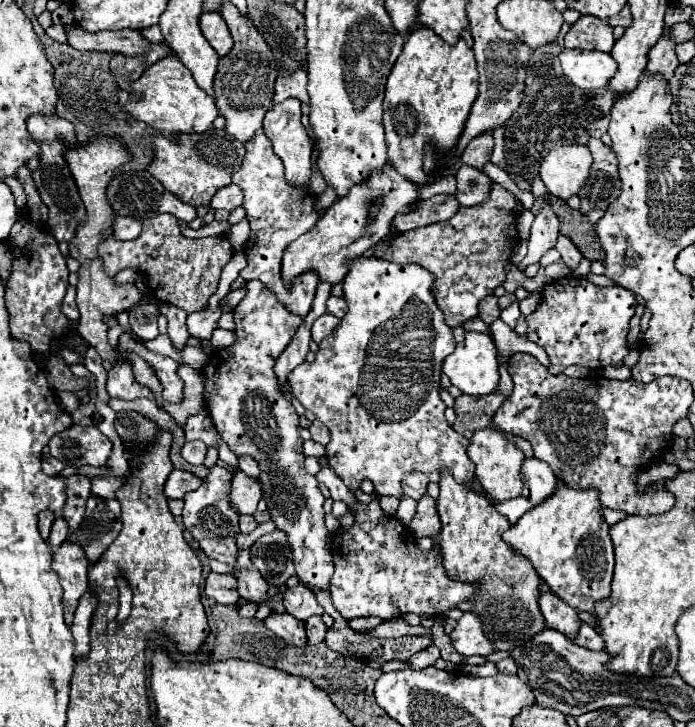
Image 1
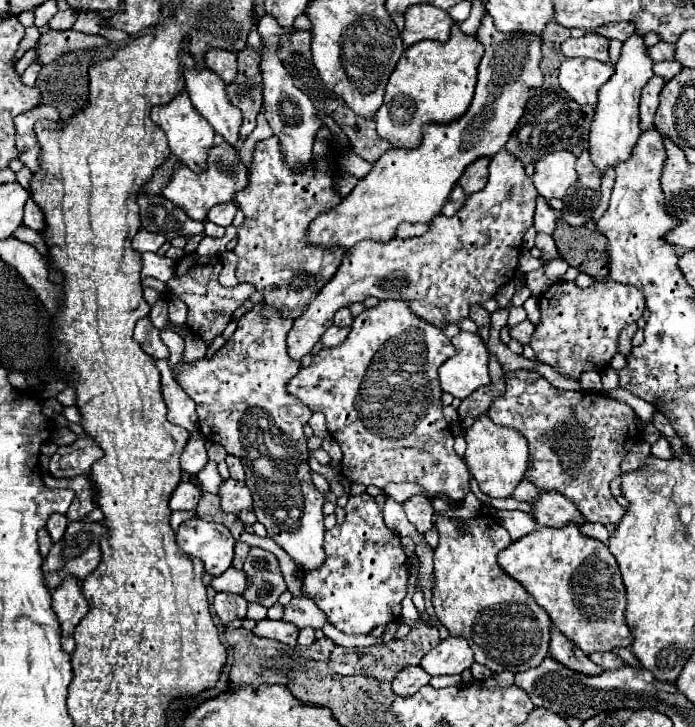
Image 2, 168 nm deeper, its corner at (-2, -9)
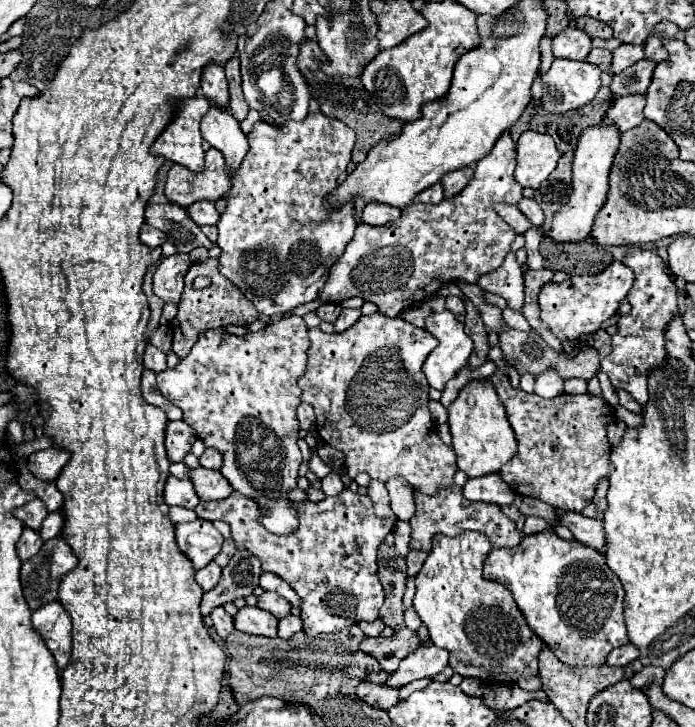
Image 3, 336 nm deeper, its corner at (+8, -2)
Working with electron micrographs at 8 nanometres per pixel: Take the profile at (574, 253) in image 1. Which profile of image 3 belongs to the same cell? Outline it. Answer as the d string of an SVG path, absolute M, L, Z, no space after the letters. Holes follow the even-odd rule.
M497 204L495 210L497 210L497 214L499 214L517 234L523 234L525 230L531 228L529 220L521 214L521 210L519 210L517 206L513 206L513 204Z

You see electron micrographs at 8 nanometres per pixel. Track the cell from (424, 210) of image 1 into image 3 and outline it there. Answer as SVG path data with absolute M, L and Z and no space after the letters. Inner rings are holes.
M369 202L363 210L363 222L369 226L383 226L391 220L397 220L401 216L399 208L393 208L391 204L377 204Z

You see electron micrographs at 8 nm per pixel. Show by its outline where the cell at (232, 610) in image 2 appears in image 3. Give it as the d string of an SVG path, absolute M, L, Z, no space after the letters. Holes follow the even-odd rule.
M221 606L211 612L211 618L213 618L213 628L221 636L221 640L227 640L227 636L233 632L233 618Z

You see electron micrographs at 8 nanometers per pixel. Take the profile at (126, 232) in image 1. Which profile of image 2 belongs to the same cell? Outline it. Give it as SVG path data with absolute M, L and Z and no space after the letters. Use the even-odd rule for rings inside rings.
M143 229L133 237L133 249L139 253L145 253L145 251L155 253L163 243L165 243L163 235L153 235L153 233L147 233Z

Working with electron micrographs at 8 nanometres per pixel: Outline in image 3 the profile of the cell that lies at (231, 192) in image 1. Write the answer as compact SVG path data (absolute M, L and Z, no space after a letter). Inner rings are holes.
M195 202L189 206L187 214L195 220L197 226L205 226L205 224L217 224L219 220L219 212L215 210L215 202Z

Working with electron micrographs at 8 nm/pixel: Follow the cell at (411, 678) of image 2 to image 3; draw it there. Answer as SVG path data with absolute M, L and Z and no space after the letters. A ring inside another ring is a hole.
M361 682L355 688L355 696L363 702L367 702L373 708L381 708L381 710L389 710L393 708L393 704L399 702L399 690L397 688L389 688L385 684L369 684L369 682Z

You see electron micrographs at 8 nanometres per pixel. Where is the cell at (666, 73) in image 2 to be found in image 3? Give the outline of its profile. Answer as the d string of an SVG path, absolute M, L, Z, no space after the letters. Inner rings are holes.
M639 60L633 66L625 68L621 74L613 74L613 82L611 82L613 98L631 96L631 94L643 96L647 92L647 86L651 84L653 70L655 70L655 62Z

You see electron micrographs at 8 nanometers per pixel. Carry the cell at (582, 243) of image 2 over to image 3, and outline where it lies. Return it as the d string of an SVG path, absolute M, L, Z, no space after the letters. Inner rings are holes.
M543 238L539 244L539 252L545 258L545 268L557 272L563 270L567 274L599 274L611 262L613 256L605 252L603 246L593 244L591 240L555 244L551 238Z

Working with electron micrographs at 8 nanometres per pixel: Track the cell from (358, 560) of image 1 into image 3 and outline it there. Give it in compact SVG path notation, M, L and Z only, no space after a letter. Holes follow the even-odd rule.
M343 490L339 496L325 498L317 504L313 502L293 502L293 508L297 508L299 514L299 528L287 536L275 536L267 532L261 526L261 508L253 504L253 500L247 500L247 496L241 496L239 492L233 492L231 496L217 500L217 502L199 502L195 506L195 514L201 520L223 520L231 528L231 538L235 540L237 550L247 550L253 556L257 556L263 564L265 572L273 572L279 578L283 578L301 598L301 620L303 620L303 632L307 636L317 636L321 632L339 632L351 624L357 624L361 620L373 622L379 618L379 608L383 606L383 586L377 576L377 548L381 540L393 532L393 526L397 520L391 518L379 518L375 516L373 504L369 496L361 496L351 490Z

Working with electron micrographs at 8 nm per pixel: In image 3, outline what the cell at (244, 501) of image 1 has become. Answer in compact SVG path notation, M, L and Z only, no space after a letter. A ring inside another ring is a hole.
M199 466L195 470L189 470L189 480L201 500L223 500L233 492L231 484L227 484L227 480L217 470Z

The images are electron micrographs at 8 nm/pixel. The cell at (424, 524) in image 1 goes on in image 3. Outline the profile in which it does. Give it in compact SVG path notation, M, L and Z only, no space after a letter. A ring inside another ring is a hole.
M401 476L387 480L387 492L391 496L391 510L399 520L411 520L415 512L415 502L413 502L413 488L409 488L407 480L401 480Z

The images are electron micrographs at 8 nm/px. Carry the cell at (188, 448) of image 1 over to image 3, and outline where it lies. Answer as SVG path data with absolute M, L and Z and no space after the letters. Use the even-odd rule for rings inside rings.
M183 420L169 422L165 428L165 448L171 462L181 462L187 452L191 452L191 446L195 442L195 432L189 428Z

